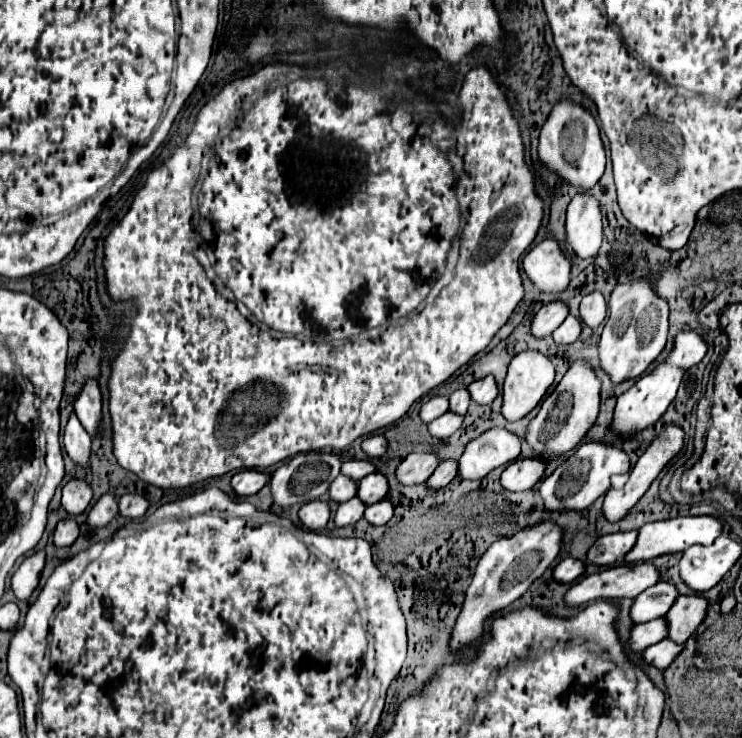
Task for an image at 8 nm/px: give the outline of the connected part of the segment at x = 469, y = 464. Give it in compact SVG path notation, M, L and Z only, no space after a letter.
M501 427L485 431L481 437L467 443L465 453L459 459L457 475L467 481L477 481L489 475L493 469L511 463L521 453L521 441L513 433Z

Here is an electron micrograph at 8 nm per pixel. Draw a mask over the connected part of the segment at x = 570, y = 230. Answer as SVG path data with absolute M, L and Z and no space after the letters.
M577 193L571 199L567 207L565 233L567 243L573 247L573 253L577 257L589 259L597 255L603 239L603 227L599 201L595 197L589 193Z

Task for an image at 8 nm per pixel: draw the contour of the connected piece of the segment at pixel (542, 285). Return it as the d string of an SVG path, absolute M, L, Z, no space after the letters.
M545 239L535 245L523 259L523 271L531 283L545 295L563 293L569 285L571 263L565 259L555 239Z

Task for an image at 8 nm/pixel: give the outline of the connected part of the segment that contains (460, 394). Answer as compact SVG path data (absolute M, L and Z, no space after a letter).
M459 389L459 391L455 391L455 393L449 397L449 411L459 413L459 415L465 415L469 403L471 403L471 397L469 397L467 389Z

